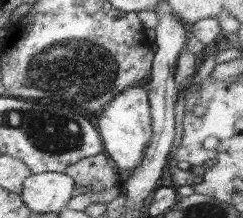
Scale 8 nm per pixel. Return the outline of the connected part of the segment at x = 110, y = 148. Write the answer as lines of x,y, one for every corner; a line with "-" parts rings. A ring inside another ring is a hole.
142,85
132,86
113,98
97,120
97,130
103,138
103,152
113,160
113,165
122,175
141,164
145,149
153,136
149,102
147,91

